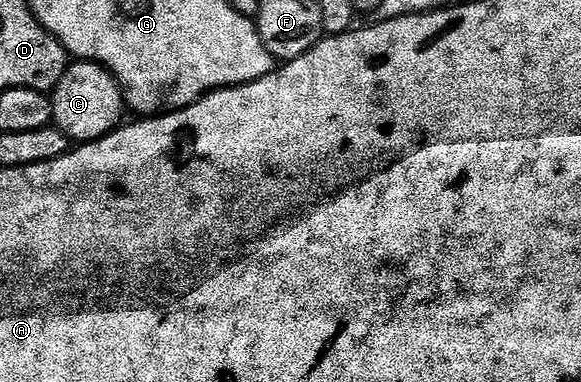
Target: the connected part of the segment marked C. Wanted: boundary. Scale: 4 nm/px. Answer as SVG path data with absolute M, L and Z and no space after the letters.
M74 61L65 69L63 80L51 91L53 103L53 121L56 126L77 144L94 142L107 136L122 125L121 113L126 113L125 98L121 94L121 85L106 66L97 62Z

